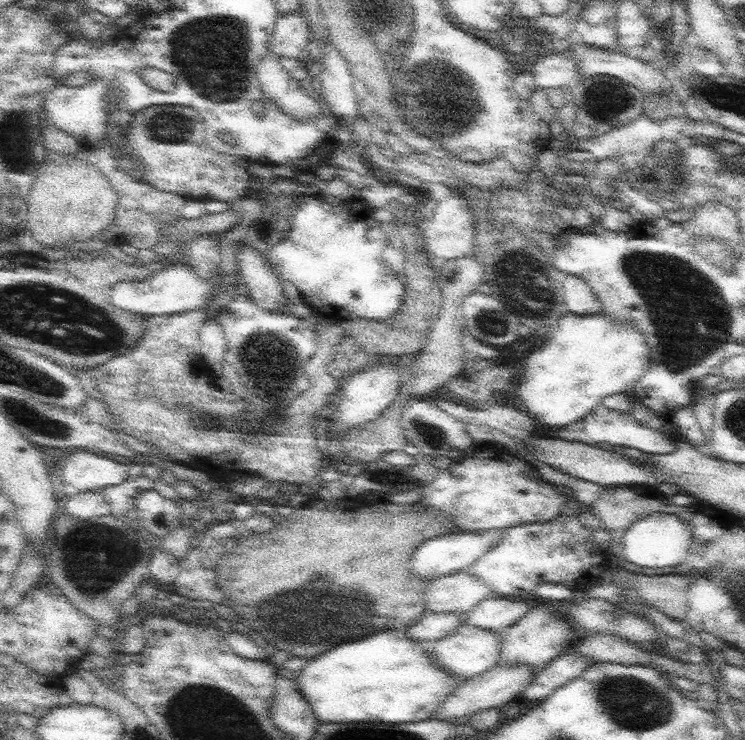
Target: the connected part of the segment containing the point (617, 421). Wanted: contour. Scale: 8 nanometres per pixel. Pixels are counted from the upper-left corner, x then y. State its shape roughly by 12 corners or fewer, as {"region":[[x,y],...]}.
{"region":[[599,404],[584,418],[588,446],[668,455],[678,441],[630,411]]}

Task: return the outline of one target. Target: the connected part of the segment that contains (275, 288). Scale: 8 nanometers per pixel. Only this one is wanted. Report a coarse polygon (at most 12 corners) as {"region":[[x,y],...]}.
{"region":[[252,246],[238,253],[240,282],[268,311],[282,312],[284,290]]}

